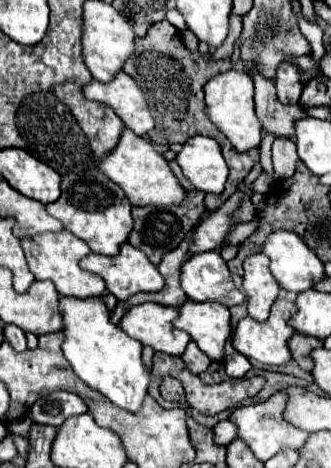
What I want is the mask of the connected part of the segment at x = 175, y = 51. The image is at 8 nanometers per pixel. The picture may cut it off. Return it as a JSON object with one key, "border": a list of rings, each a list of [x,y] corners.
{"border":[[[168,21],[154,23],[144,37],[136,37],[136,49],[134,49],[132,57],[124,63],[124,73],[128,73],[144,89],[144,95],[152,109],[152,117],[156,119],[154,131],[148,133],[148,137],[154,145],[170,147],[174,143],[184,143],[192,135],[210,135],[218,141],[222,155],[228,163],[230,175],[228,175],[226,189],[220,195],[206,197],[204,203],[206,203],[208,211],[216,211],[220,205],[224,205],[230,199],[230,195],[238,189],[238,183],[242,183],[246,179],[246,175],[250,173],[254,159],[256,159],[256,155],[250,151],[238,153],[230,145],[226,135],[222,131],[216,131],[216,125],[212,125],[210,117],[204,111],[204,107],[206,107],[204,105],[204,85],[212,79],[212,75],[228,71],[230,67],[232,67],[230,59],[216,61],[210,55],[190,53],[184,47],[184,43],[180,41],[180,33]]]}

